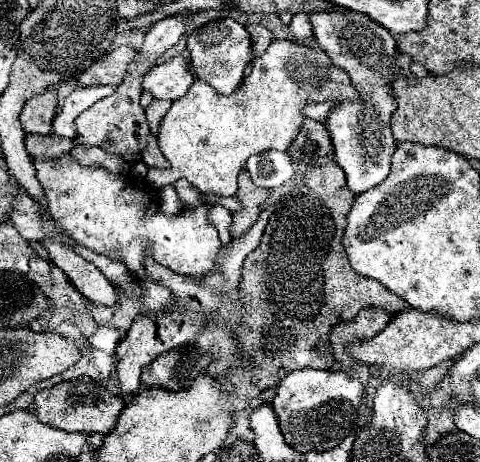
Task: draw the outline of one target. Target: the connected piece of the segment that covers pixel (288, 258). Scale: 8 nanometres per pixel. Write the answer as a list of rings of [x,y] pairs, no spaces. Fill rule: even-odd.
[[[324,164],[324,166],[318,166],[318,168],[310,168],[310,172],[304,176],[302,182],[304,182],[302,188],[298,188],[296,192],[292,192],[290,196],[286,196],[278,204],[278,210],[270,216],[270,224],[264,230],[260,246],[254,250],[254,254],[248,254],[248,258],[242,264],[242,278],[240,278],[238,288],[236,290],[220,290],[220,294],[222,294],[220,308],[210,316],[208,322],[212,322],[212,324],[206,324],[208,326],[208,344],[210,344],[212,362],[214,364],[216,362],[224,362],[228,366],[228,376],[234,374],[234,364],[236,364],[238,370],[244,370],[244,378],[246,378],[246,372],[248,372],[248,382],[252,382],[256,386],[264,386],[264,390],[278,386],[278,382],[292,370],[300,370],[300,368],[330,368],[332,366],[332,354],[328,350],[326,352],[318,352],[316,348],[324,348],[324,346],[328,348],[328,336],[330,336],[332,326],[338,324],[338,322],[344,322],[344,320],[352,320],[358,314],[358,310],[362,310],[362,308],[382,308],[382,310],[386,310],[390,314],[398,314],[398,312],[410,308],[408,302],[404,302],[400,296],[392,294],[380,282],[356,274],[354,268],[348,262],[348,256],[346,256],[344,246],[342,246],[342,236],[344,236],[344,230],[346,230],[346,214],[350,212],[350,206],[354,202],[354,192],[346,188],[344,170],[338,164]]]

